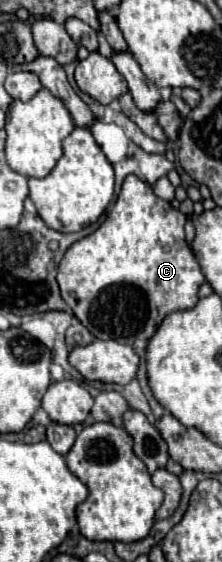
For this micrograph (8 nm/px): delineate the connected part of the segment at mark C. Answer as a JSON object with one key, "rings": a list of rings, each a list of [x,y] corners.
{"rings":[[[128,176],[122,184],[116,204],[100,228],[90,236],[74,242],[66,250],[62,264],[58,266],[62,298],[94,338],[118,340],[120,344],[132,344],[136,338],[150,340],[166,314],[196,306],[196,294],[204,282],[204,274],[190,246],[186,244],[184,224],[186,216],[178,212],[170,202],[158,198],[150,184],[138,180],[136,176]]]}

